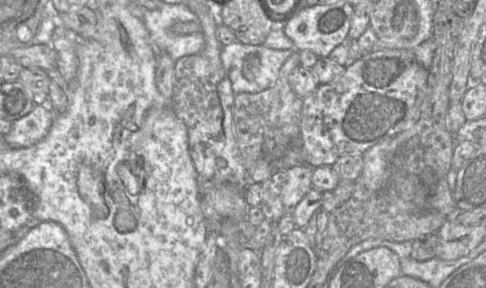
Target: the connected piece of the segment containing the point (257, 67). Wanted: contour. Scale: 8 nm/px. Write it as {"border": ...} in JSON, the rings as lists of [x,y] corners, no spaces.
{"border":[[[235,41],[222,46],[221,61],[236,94],[257,93],[272,87],[292,50],[277,50],[265,45]]]}

